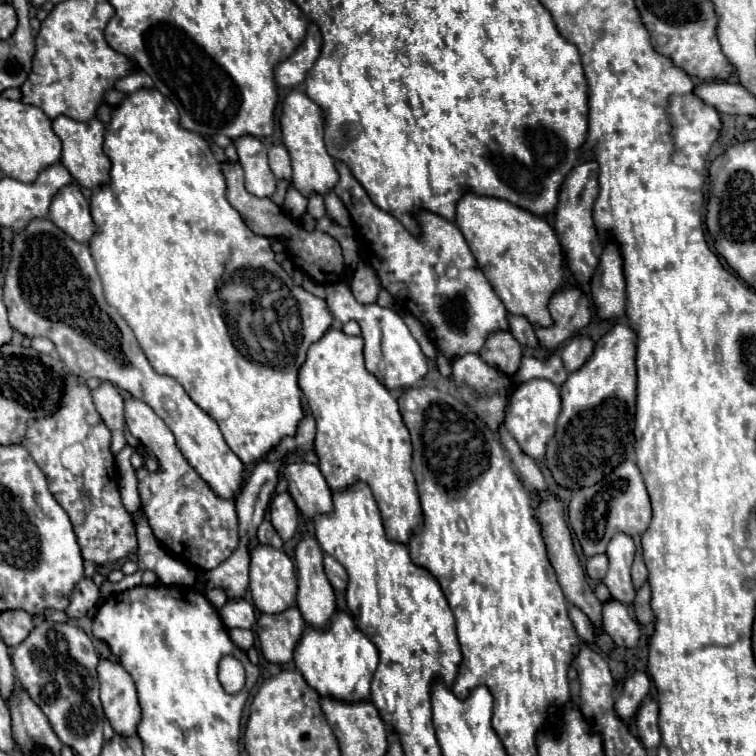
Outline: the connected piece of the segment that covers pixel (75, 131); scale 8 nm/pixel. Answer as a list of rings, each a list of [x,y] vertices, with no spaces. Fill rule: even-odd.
[[[58,116],[52,120],[52,128],[54,128],[56,136],[62,140],[62,158],[60,160],[66,166],[66,170],[70,172],[70,176],[74,178],[74,182],[78,186],[92,188],[92,190],[106,184],[108,174],[110,174],[110,158],[102,150],[104,130],[106,130],[104,124],[98,118],[92,118],[88,122],[78,122],[68,116]]]

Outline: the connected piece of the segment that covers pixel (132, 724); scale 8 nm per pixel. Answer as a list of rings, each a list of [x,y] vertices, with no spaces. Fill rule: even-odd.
[[[106,658],[98,662],[100,700],[104,714],[116,734],[134,734],[140,722],[140,706],[132,676],[118,664]]]

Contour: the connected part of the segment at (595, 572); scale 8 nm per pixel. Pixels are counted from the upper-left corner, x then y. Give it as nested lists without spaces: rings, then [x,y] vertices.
[[[598,554],[596,558],[588,558],[586,574],[592,580],[602,580],[606,576],[606,570],[608,570],[608,558],[604,554]]]

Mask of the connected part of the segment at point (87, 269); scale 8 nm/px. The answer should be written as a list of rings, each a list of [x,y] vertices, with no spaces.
[[[34,218],[24,230],[16,232],[12,238],[12,252],[10,262],[4,274],[4,302],[8,308],[8,322],[14,330],[22,332],[24,336],[44,336],[54,342],[58,356],[68,366],[70,372],[74,372],[80,378],[96,376],[100,380],[108,380],[116,384],[118,388],[128,390],[134,398],[146,402],[170,428],[170,432],[176,438],[176,446],[188,460],[188,464],[200,474],[202,480],[206,480],[216,494],[220,494],[226,500],[234,500],[236,494],[242,490],[242,478],[244,478],[244,464],[240,458],[230,450],[226,444],[218,424],[200,408],[196,406],[190,396],[184,392],[184,388],[172,378],[158,374],[148,358],[144,356],[142,348],[138,346],[130,326],[126,320],[114,310],[104,294],[102,294],[102,282],[96,272],[96,264],[90,256],[86,242],[76,242],[66,232],[62,232],[56,224],[52,224],[48,218]]]

